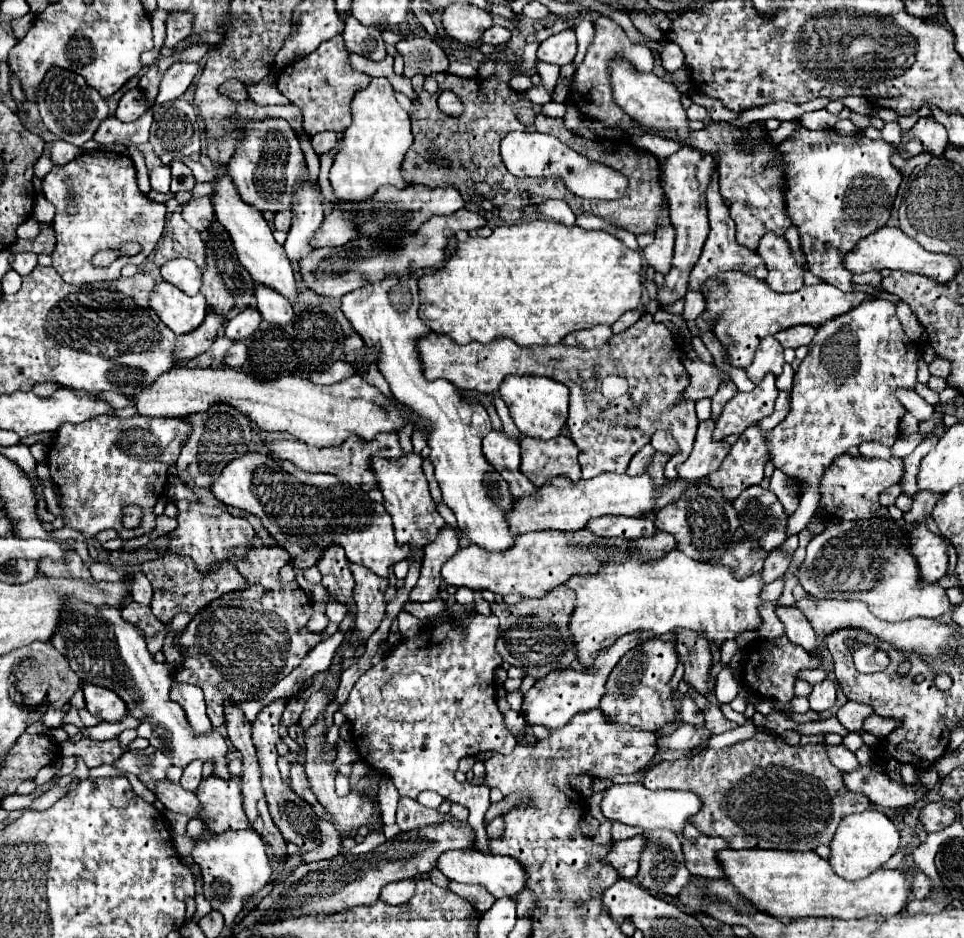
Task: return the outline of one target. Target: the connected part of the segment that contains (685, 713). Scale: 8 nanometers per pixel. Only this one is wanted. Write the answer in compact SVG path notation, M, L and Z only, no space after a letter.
M690 697L682 699L680 717L684 719L684 723L704 723L704 715L702 715L702 711L696 707L696 703L694 703Z

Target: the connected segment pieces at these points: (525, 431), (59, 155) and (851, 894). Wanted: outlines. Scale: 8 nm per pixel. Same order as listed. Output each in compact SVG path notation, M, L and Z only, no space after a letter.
M514 375L514 377L506 377L506 381L498 389L498 395L508 405L510 415L522 435L536 437L536 439L554 439L562 433L566 419L568 419L568 395L570 393L566 385L548 377Z
M54 141L52 143L52 161L54 165L66 165L72 159L76 159L80 155L80 149L76 145L64 143L64 141Z
M722 849L716 859L722 865L724 879L734 885L736 893L758 911L776 919L834 917L848 921L870 915L896 915L904 911L912 895L906 869L878 869L872 875L850 883L834 875L830 863L814 851L790 853L768 849Z

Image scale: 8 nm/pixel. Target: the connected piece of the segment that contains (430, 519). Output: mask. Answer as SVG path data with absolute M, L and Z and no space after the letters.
M404 455L398 461L386 461L386 459L374 459L372 461L374 475L378 479L380 491L384 495L384 507L394 519L394 531L396 531L396 543L408 545L410 555L408 559L416 559L418 553L422 555L424 547L430 545L436 535L446 527L446 521L436 511L436 503L430 497L428 481L422 473L422 457L420 455Z

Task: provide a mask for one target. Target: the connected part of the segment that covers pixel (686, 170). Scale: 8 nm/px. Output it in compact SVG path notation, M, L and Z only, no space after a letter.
M682 147L676 155L672 155L666 161L664 177L662 177L662 189L670 203L670 219L672 227L676 229L676 245L674 245L674 257L670 273L664 279L664 285L658 289L656 301L660 307L672 305L686 297L688 291L688 275L692 267L696 265L702 245L708 237L708 209L706 209L706 187L710 183L710 173L714 167L714 159L710 153L704 153L704 167L702 167L702 151L694 147Z

